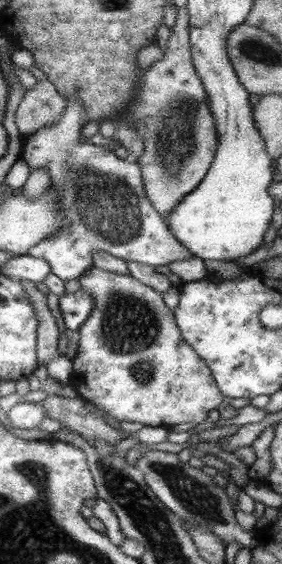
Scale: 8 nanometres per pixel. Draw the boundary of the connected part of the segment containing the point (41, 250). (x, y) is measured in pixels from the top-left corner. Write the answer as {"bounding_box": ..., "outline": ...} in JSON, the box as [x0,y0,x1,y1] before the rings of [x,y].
{"bounding_box":[19,97,191,281],"outline":[[[71,97],[66,100],[61,118],[51,121],[49,125],[27,135],[25,143],[19,152],[19,159],[25,161],[30,169],[43,168],[49,175],[50,186],[55,190],[55,204],[61,208],[65,229],[55,231],[53,235],[41,239],[37,245],[29,249],[28,255],[45,259],[51,267],[51,273],[63,281],[75,280],[85,270],[92,266],[93,252],[105,252],[122,261],[137,262],[150,267],[166,265],[177,260],[189,259],[191,255],[181,245],[168,225],[161,218],[159,212],[149,202],[144,190],[144,179],[140,174],[140,167],[132,159],[119,159],[111,150],[103,145],[88,144],[81,135],[81,128],[86,123],[83,105]]]}

